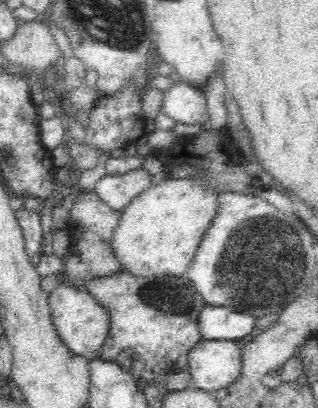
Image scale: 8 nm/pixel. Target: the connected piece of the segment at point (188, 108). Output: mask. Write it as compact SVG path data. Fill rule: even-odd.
M183 81L172 84L169 91L164 92L162 111L176 123L202 125L205 121L211 121L204 86L195 86Z

